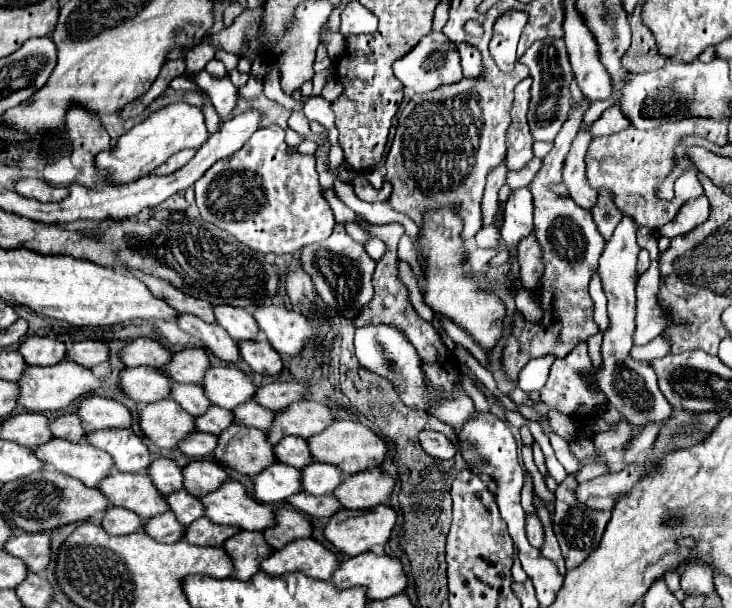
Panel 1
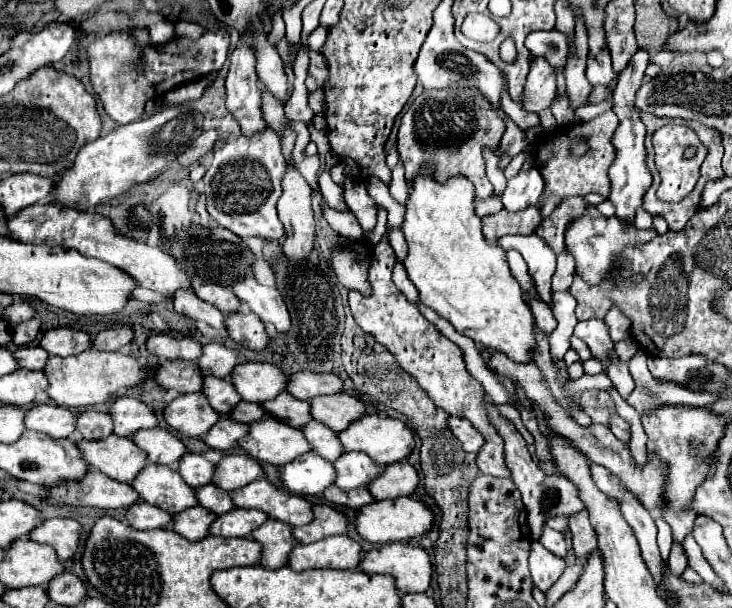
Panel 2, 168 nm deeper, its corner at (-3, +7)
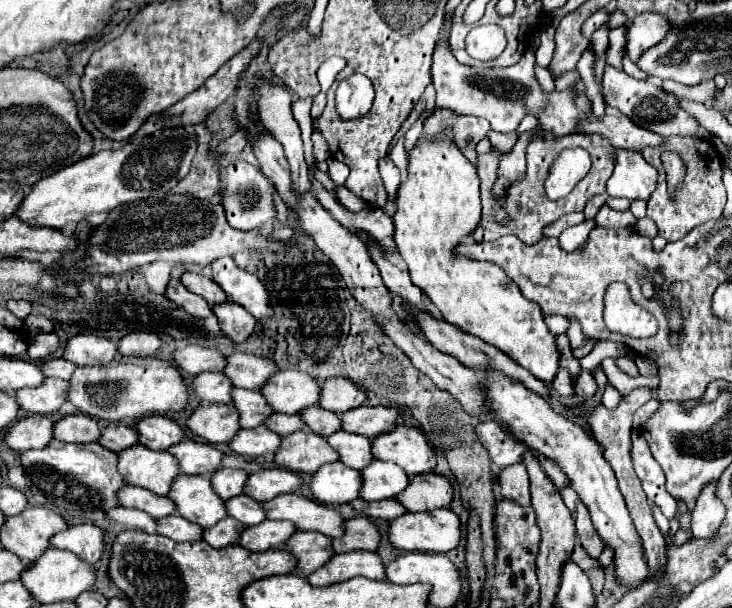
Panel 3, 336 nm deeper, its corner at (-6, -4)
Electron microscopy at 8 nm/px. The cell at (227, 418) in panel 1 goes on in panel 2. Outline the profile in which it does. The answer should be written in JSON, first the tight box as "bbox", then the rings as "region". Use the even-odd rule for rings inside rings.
{"bbox":[226,402,266,424],"region":[[[242,402],[242,404],[238,404],[238,408],[234,408],[234,412],[226,414],[226,416],[230,416],[232,420],[242,420],[242,422],[246,424],[246,422],[260,420],[260,418],[264,418],[266,414],[264,414],[264,410],[262,410],[260,404],[248,404],[248,402]]]}

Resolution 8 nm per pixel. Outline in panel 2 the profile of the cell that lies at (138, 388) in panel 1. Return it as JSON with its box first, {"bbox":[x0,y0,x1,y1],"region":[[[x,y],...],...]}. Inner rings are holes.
{"bbox":[154,362,202,394],"region":[[[162,362],[154,374],[154,382],[164,390],[176,390],[180,394],[184,392],[200,392],[202,388],[202,374],[196,366],[196,362]]]}

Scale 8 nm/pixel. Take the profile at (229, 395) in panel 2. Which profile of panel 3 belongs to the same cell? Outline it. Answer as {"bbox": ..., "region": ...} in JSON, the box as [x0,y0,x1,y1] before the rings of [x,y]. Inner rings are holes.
{"bbox":[233,389,275,427],"region":[[[235,389],[233,401],[237,411],[241,413],[241,427],[259,427],[269,415],[275,413],[259,391]]]}

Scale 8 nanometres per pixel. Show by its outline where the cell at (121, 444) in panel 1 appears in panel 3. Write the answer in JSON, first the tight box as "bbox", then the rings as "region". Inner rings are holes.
{"bbox":[169,439,225,475],"region":[[[185,439],[169,449],[171,455],[175,455],[181,463],[181,471],[189,475],[213,475],[217,469],[221,469],[221,461],[225,457],[223,451],[201,443],[193,439]]]}

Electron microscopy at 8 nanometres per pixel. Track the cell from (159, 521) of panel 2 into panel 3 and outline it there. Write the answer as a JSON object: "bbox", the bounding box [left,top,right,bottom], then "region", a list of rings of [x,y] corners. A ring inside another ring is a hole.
{"bbox":[157,515,203,541],"region":[[[169,515],[157,521],[157,533],[173,539],[173,541],[201,541],[203,529],[195,523],[189,523],[181,515]]]}

